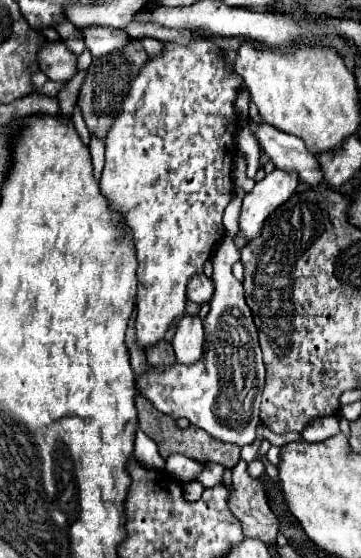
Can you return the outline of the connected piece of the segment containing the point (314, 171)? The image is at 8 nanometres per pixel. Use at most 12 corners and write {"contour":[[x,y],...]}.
{"contour":[[255,126],[277,168],[311,186],[325,184],[317,156],[297,136]]}

